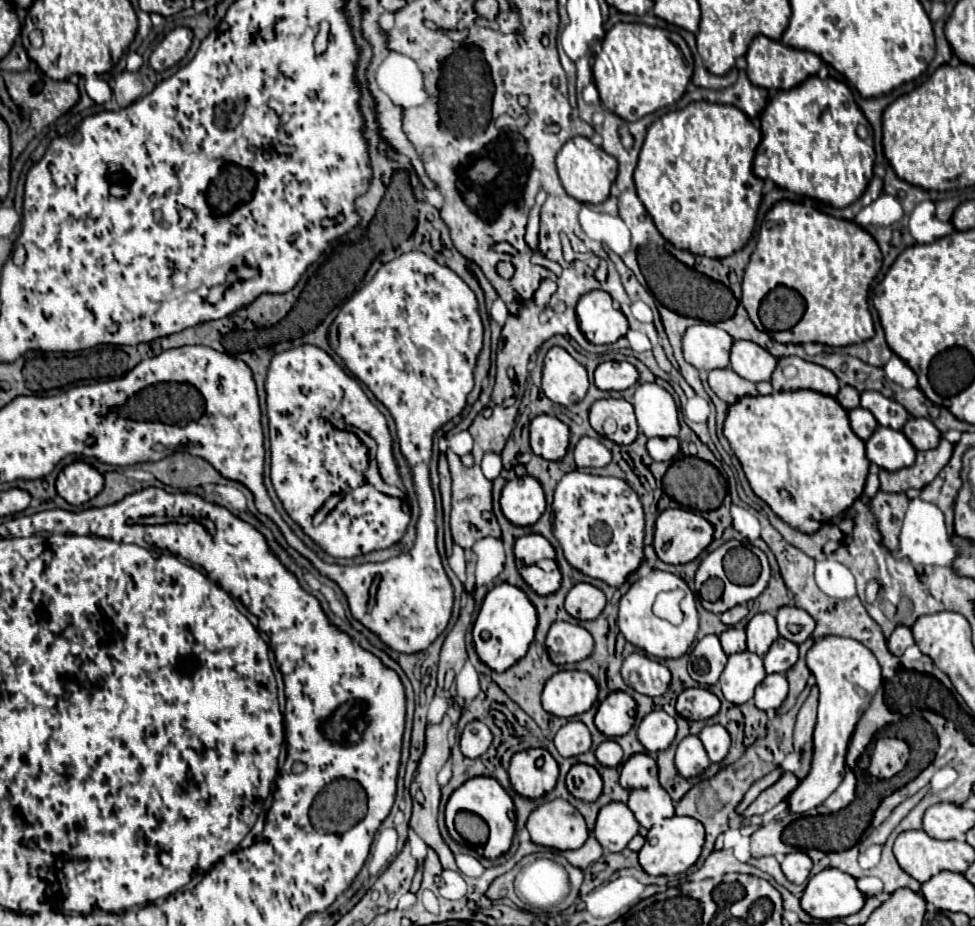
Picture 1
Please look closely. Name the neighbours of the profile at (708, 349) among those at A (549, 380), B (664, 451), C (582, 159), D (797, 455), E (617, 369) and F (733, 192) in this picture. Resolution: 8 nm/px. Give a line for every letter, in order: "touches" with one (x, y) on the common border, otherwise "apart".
A: apart
B: apart
C: apart
D: apart
E: apart
F: apart

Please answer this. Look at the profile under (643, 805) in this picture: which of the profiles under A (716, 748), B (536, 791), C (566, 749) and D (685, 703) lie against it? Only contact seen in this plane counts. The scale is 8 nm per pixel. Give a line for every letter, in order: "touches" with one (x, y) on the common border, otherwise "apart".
A: apart
B: apart
C: apart
D: apart

